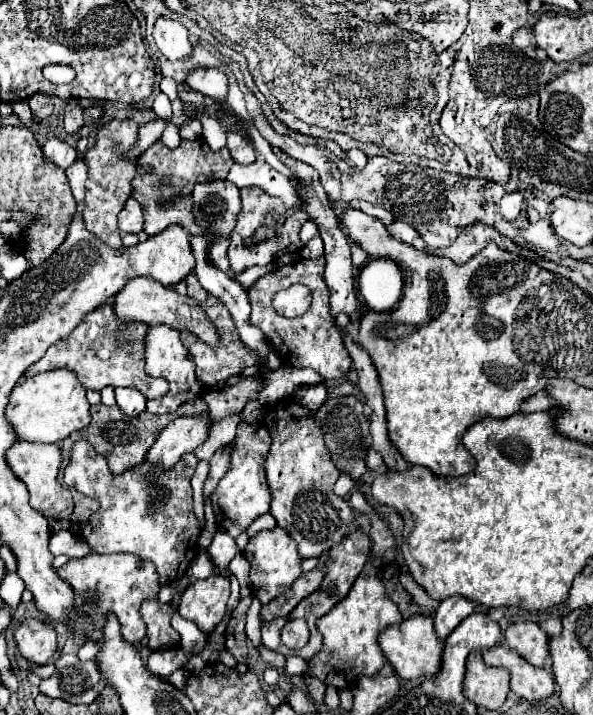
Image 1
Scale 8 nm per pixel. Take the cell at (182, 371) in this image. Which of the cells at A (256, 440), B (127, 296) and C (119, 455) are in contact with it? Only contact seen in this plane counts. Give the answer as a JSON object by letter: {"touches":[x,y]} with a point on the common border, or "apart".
{"A":"apart","B":{"touches":[166,325]},"C":{"touches":[173,411]}}

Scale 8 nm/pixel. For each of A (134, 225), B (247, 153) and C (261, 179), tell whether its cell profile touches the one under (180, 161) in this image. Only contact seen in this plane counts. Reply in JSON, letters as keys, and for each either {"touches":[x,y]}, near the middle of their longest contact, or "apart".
{"A":{"touches":[140,209]},"B":{"touches":[230,154]},"C":{"touches":[229,170]}}

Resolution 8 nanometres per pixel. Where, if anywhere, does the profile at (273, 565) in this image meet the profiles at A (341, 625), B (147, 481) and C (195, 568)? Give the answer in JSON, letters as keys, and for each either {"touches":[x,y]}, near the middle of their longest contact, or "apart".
{"A":"apart","B":"apart","C":"apart"}

